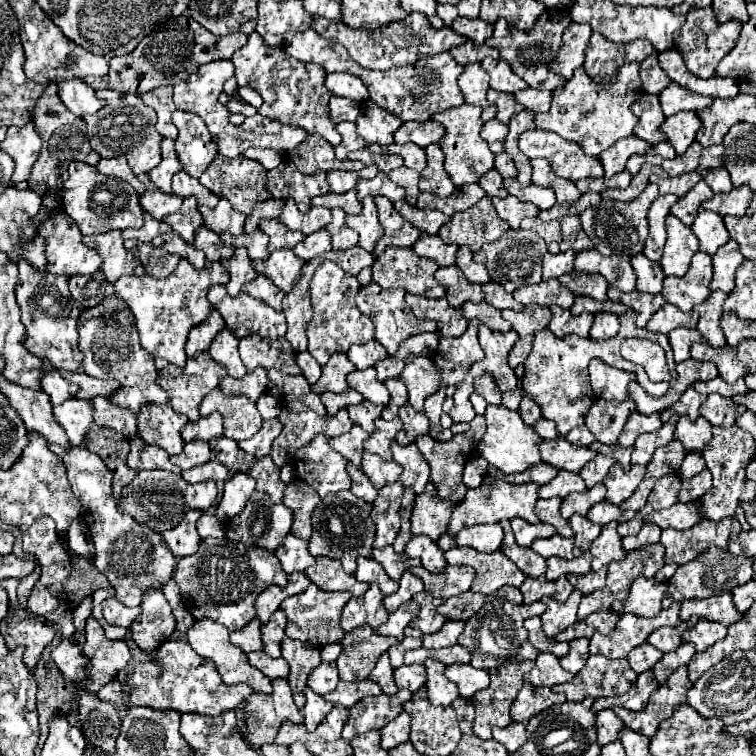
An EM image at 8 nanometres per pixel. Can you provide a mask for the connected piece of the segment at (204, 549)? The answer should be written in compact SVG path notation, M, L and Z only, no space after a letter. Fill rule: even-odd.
M202 539L200 541L200 549L190 555L190 557L182 557L176 563L176 571L174 571L174 581L180 587L182 593L182 601L184 607L192 613L194 619L212 619L216 623L222 623L228 631L238 631L242 629L246 623L250 623L250 619L256 617L256 609L254 609L254 601L256 597L270 585L286 585L286 573L282 571L282 565L278 563L278 557L262 547L246 547L244 543L234 543L228 539Z

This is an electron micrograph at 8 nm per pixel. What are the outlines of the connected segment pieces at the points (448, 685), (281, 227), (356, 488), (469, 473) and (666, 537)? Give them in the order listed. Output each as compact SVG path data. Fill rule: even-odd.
M430 659L424 663L426 671L428 671L428 681L426 681L426 689L428 689L428 699L434 705L452 705L452 701L460 695L456 683L452 683L450 679L446 679L444 669L446 665Z
M260 219L260 225L258 225L258 227L270 237L268 251L276 251L276 249L280 249L280 247L286 247L284 235L286 235L288 227L286 227L280 219Z
M348 463L346 471L348 471L348 475L352 477L352 489L350 489L350 491L352 491L356 497L360 497L360 499L364 499L364 501L368 501L368 503L374 503L378 491L376 491L374 485L370 483L370 479L364 475L364 471L358 469L358 467L354 467L352 463Z
M476 455L472 457L466 467L464 467L464 485L468 489L476 489L480 487L480 483L484 481L484 475L486 475L486 469L488 469L488 463L486 459L482 459L482 455Z
M704 519L684 531L664 529L660 543L666 547L666 563L684 565L696 559L710 545L726 547L730 535L740 533L740 531L742 527L738 519L720 519L720 521Z

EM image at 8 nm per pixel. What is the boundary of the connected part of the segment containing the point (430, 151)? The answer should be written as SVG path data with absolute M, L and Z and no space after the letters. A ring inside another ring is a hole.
M428 145L426 155L428 155L428 165L420 173L420 183L418 183L420 191L428 191L428 193L434 193L438 197L452 195L456 187L454 187L454 183L450 181L450 177L444 171L442 149L438 145Z

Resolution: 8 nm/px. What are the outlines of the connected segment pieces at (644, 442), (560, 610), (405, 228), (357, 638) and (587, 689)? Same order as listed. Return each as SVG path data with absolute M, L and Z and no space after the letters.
M664 423L664 427L660 431L654 433L644 433L636 439L634 443L634 451L632 451L632 463L638 465L648 465L648 461L652 459L654 451L660 445L666 445L668 441L672 441L672 433L674 433L674 423Z
M574 589L572 595L568 597L568 601L564 601L564 603L558 603L554 599L546 601L548 609L542 615L542 627L548 637L556 637L560 631L564 631L566 627L576 623L576 611L578 611L580 599L582 599L582 593L578 589Z
M374 197L374 203L376 203L376 209L378 209L380 225L384 227L384 235L376 241L374 257L378 257L380 251L386 249L388 245L394 245L394 247L412 247L416 243L416 239L420 237L420 231L412 223L408 223L394 209L390 199Z
M369 625L359 626L342 639L342 655L336 661L342 681L362 681L374 669L378 657L396 645L396 639L376 635Z
M590 655L588 663L572 681L554 685L552 691L564 693L568 701L582 701L586 697L610 697L626 693L638 675L630 669L626 659L608 659Z

